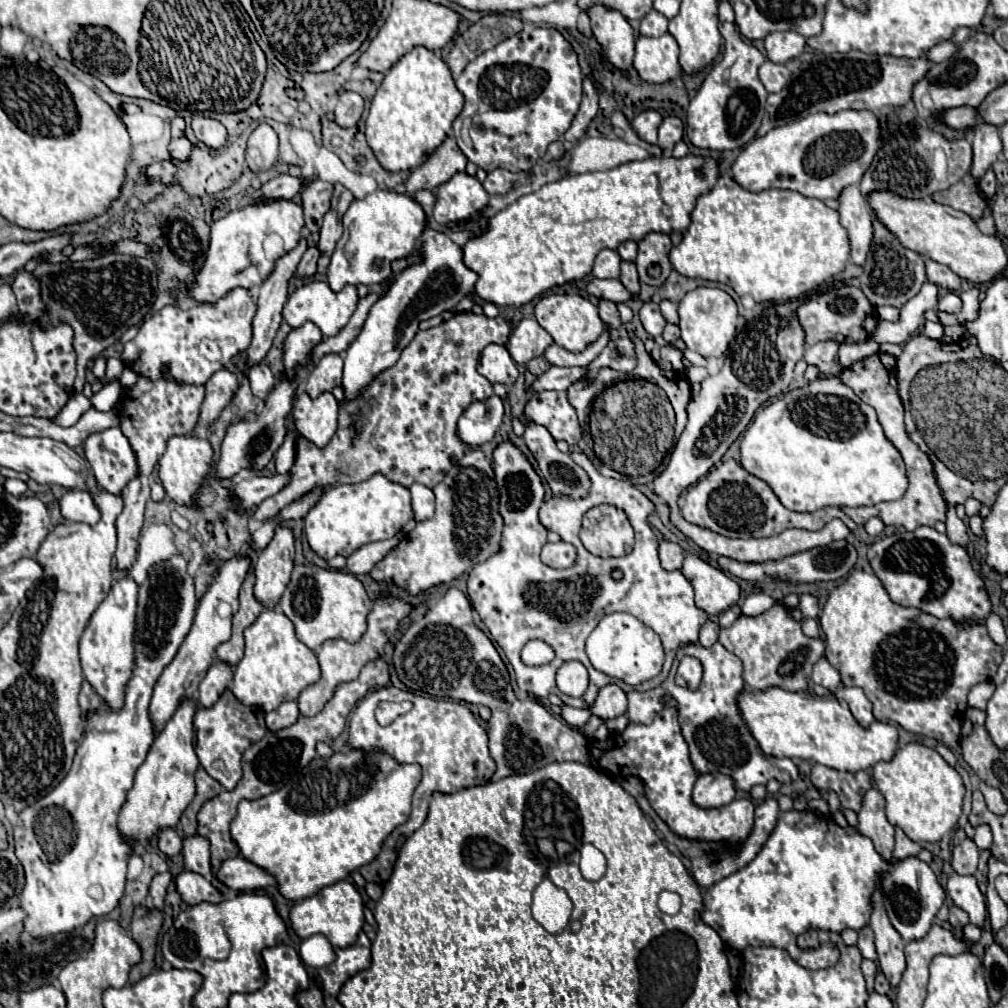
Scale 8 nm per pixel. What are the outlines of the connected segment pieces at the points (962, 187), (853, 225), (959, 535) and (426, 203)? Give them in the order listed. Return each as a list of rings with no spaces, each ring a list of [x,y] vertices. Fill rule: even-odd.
[[[964,176],[958,184],[954,184],[952,188],[948,188],[944,192],[936,192],[936,196],[932,196],[932,198],[954,210],[966,212],[974,222],[978,222],[982,218],[982,210],[986,206],[984,198],[980,196],[976,184],[972,184],[970,176]]]
[[[848,186],[840,200],[840,222],[850,234],[852,264],[862,266],[872,242],[872,216],[858,186]]]
[[[954,508],[948,510],[944,524],[946,524],[946,536],[952,540],[952,544],[960,544],[960,546],[966,548],[966,544],[968,544],[968,532],[966,532],[964,522],[956,516]]]
[[[420,190],[420,192],[416,192],[414,196],[416,196],[416,200],[422,204],[424,212],[430,214],[432,208],[434,208],[434,204],[436,204],[436,196],[434,196],[434,192],[432,192],[432,190]]]

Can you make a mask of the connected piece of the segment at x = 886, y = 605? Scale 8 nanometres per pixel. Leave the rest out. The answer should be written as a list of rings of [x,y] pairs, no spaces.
[[[852,570],[844,584],[836,586],[820,614],[820,626],[826,634],[826,660],[840,672],[844,686],[860,686],[874,704],[876,720],[896,722],[904,730],[924,734],[948,748],[960,746],[960,728],[966,714],[966,696],[978,682],[988,682],[1002,662],[1002,648],[988,636],[984,624],[960,628],[952,620],[924,616],[916,608],[900,608],[884,592],[884,586],[872,572]]]

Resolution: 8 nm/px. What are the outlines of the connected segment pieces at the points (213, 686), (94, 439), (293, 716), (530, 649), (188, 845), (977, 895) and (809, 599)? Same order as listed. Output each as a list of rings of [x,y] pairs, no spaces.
[[[216,660],[210,670],[206,672],[204,680],[200,682],[200,692],[198,692],[198,704],[204,708],[210,708],[216,704],[220,694],[230,686],[232,682],[232,668],[220,660]]]
[[[108,428],[88,436],[84,454],[92,466],[96,482],[110,494],[122,494],[124,486],[138,476],[136,454],[120,428]]]
[[[290,700],[290,702],[284,702],[280,704],[276,710],[272,710],[270,714],[266,714],[266,728],[270,732],[276,732],[276,730],[282,730],[282,728],[288,728],[292,726],[296,720],[298,720],[298,708],[296,708],[296,702]]]
[[[530,640],[524,650],[522,650],[522,660],[528,666],[540,666],[546,664],[548,660],[552,660],[552,648],[548,648],[548,644],[540,642],[540,640]]]
[[[190,836],[183,842],[182,855],[186,870],[198,872],[206,880],[208,880],[208,876],[212,876],[210,874],[210,844],[208,844],[208,840],[204,840],[202,836]]]
[[[956,872],[950,874],[946,894],[954,902],[954,906],[962,908],[968,914],[970,924],[974,924],[978,928],[984,926],[984,922],[986,922],[986,900],[984,900],[982,892],[978,890],[978,882],[974,876],[960,876]]]
[[[810,594],[800,596],[800,604],[798,604],[798,608],[800,608],[802,614],[808,616],[808,618],[818,618],[818,614],[820,614],[818,598],[814,598],[814,596],[810,596]]]

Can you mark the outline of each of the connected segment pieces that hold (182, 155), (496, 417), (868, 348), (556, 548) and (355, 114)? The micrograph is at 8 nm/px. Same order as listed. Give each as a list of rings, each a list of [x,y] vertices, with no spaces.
[[[174,138],[174,140],[170,142],[170,148],[168,148],[170,156],[172,156],[174,160],[178,160],[178,162],[188,162],[190,150],[192,150],[192,144],[188,142],[188,138]]]
[[[490,396],[482,402],[472,402],[460,416],[456,432],[468,446],[482,446],[490,442],[502,424],[504,406],[500,396]]]
[[[872,338],[866,342],[856,342],[856,344],[842,344],[840,346],[840,362],[844,364],[844,368],[852,366],[854,362],[864,360],[868,356],[872,356],[879,352],[879,344],[876,344]]]
[[[568,542],[546,544],[542,548],[542,562],[550,568],[570,568],[576,564],[576,548]]]
[[[342,92],[338,96],[338,104],[334,108],[338,126],[342,126],[342,128],[356,126],[356,122],[362,116],[362,112],[364,112],[364,100],[362,100],[360,94],[356,94],[356,92]]]

